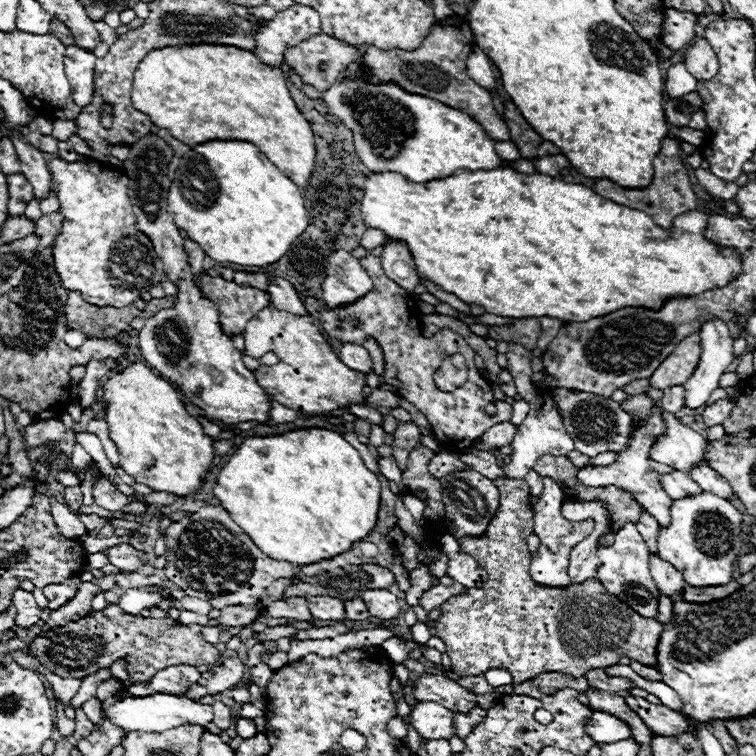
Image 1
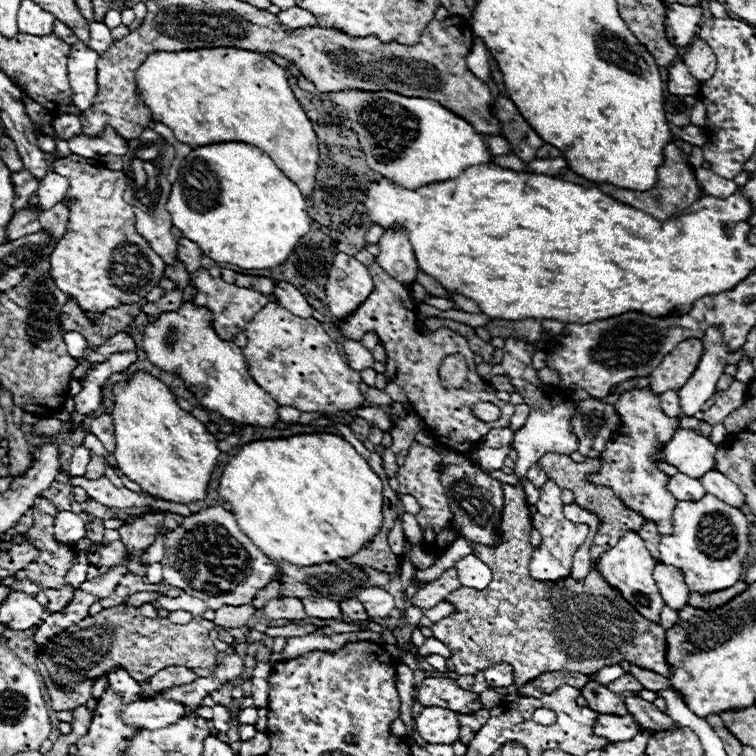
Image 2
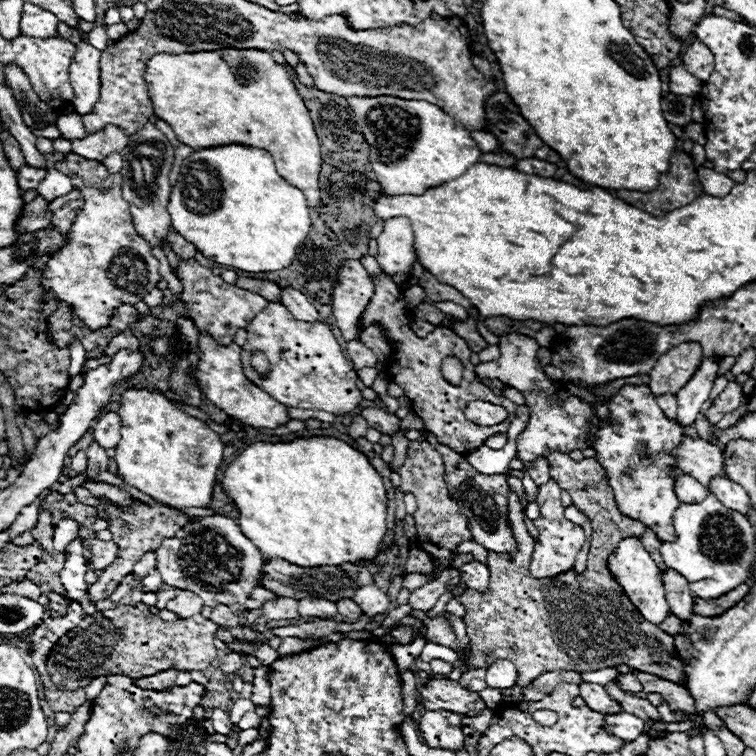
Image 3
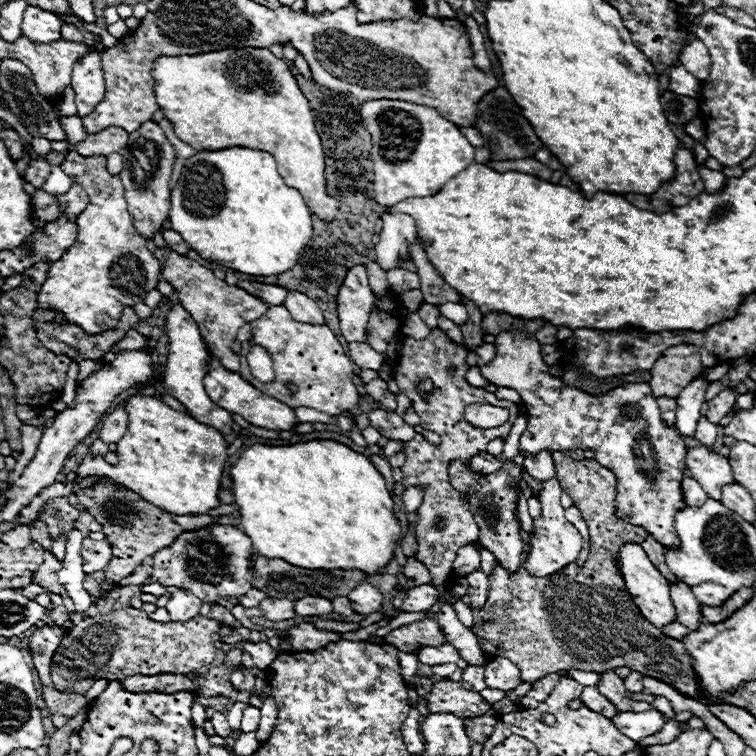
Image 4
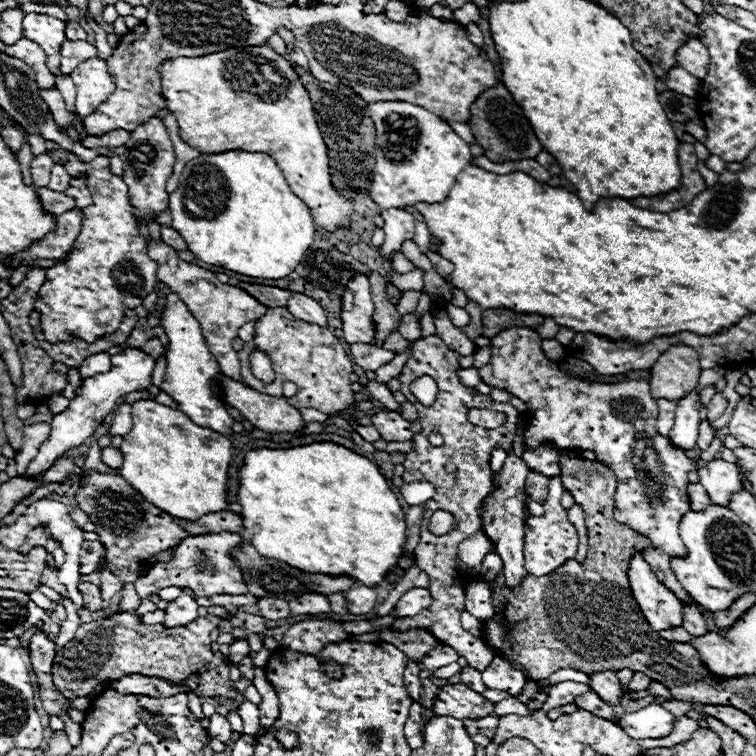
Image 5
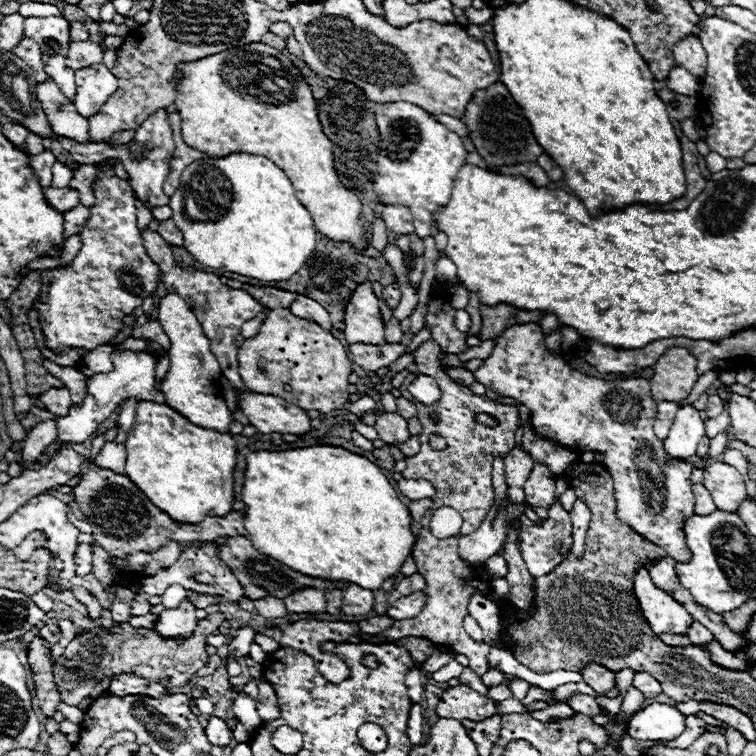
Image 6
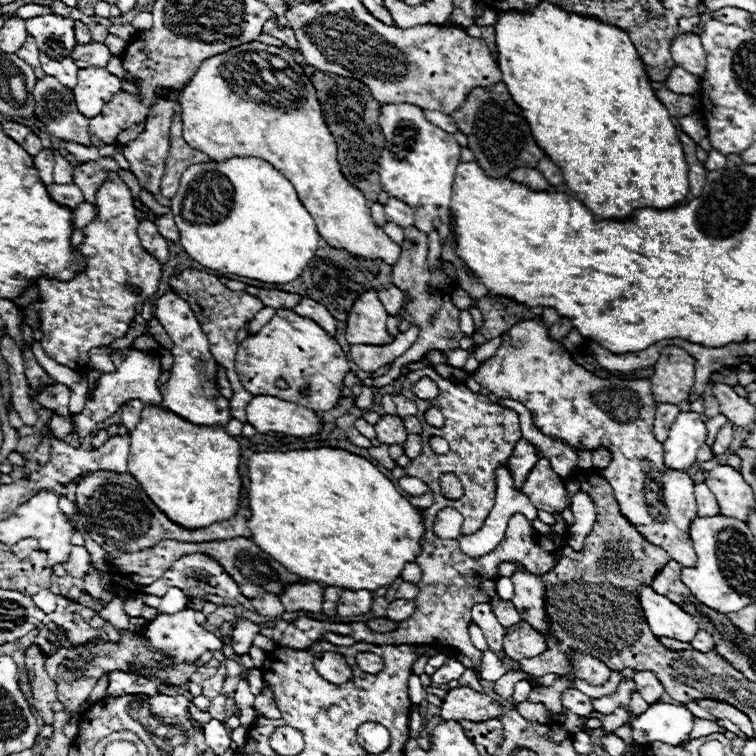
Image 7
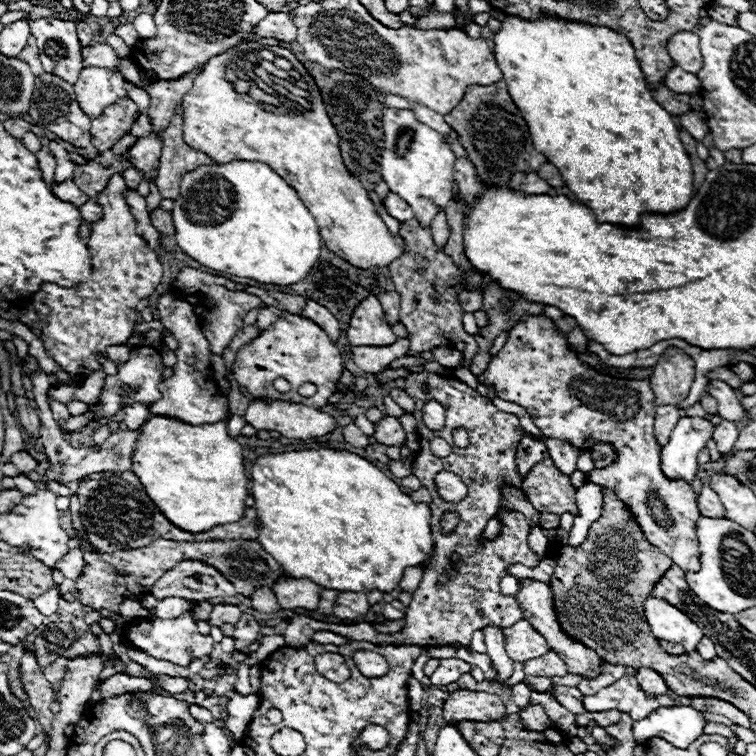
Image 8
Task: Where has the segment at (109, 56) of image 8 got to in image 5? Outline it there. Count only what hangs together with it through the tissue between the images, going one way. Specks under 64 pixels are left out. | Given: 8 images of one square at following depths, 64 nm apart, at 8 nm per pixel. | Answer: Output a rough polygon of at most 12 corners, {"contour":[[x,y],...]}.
{"contour":[[68,42],[60,46],[60,72],[72,74],[80,62],[98,56],[96,46]]}

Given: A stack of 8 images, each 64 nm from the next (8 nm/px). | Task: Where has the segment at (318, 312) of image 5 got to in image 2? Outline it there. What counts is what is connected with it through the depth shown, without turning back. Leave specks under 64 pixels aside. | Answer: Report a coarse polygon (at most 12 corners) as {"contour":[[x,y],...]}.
{"contour":[[274,284],[276,302],[288,312],[310,318],[312,308],[292,284]]}

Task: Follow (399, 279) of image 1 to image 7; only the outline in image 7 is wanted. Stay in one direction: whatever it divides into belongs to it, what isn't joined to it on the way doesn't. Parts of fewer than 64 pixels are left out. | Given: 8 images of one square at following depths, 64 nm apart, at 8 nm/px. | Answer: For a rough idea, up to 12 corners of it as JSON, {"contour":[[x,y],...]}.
{"contour":[[396,198],[384,206],[388,222],[408,228],[414,226],[412,208]]}

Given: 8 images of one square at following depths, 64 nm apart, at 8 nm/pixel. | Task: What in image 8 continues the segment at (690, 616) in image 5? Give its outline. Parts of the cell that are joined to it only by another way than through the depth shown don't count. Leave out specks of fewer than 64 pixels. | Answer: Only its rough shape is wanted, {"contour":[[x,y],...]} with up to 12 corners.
{"contour":[[706,636],[698,642],[696,650],[704,660],[716,656],[712,640]]}

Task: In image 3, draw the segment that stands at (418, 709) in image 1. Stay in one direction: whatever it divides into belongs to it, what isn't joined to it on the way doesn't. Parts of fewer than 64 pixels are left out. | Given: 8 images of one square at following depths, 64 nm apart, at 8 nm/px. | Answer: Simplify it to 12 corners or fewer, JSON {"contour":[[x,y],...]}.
{"contour":[[426,711],[418,720],[424,742],[432,748],[464,746],[460,716]]}

